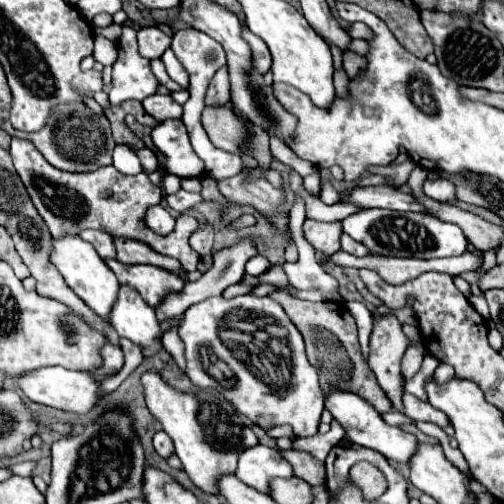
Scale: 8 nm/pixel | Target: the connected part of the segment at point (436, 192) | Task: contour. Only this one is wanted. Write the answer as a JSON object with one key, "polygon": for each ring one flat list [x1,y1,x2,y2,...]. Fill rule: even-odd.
{"polygon":[[439,178,439,180,425,180,423,182,423,190,425,190,425,196,437,200,437,202,449,202,449,200,455,200,455,190,453,190,453,184,445,178]]}

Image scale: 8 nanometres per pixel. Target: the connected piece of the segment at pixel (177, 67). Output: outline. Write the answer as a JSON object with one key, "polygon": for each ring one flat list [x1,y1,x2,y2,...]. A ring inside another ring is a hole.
{"polygon":[[167,50,165,54,163,54,163,64,165,64,165,68,167,68,167,74,169,74,169,78,171,80,175,80,183,90,187,90,187,86,189,86,189,74,185,72,185,68,181,66,181,62,175,58,175,54,173,54,173,50]]}

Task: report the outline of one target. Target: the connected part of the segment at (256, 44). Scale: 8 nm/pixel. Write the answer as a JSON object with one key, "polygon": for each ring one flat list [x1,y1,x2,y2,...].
{"polygon":[[241,28,241,36,243,40,251,46,251,52,253,52,253,66,257,68,257,72,261,74,267,74,269,68,271,68,271,54,269,54,269,48,263,44,261,38,253,36,253,32,249,32,249,28]]}

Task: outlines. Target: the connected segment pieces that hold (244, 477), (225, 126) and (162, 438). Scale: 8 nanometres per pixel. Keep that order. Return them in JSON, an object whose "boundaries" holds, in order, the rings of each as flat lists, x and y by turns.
{"boundaries":[[[257,444,241,452,235,476,247,486,257,488,259,492,267,492,269,478,289,478,293,476,293,468,279,450]],[[225,104,221,108,205,108,201,114,201,124,209,136,209,140,233,154,241,154,241,146,249,136,249,124,245,124,233,110,231,104]],[[157,432,157,434,155,434,153,446,155,446,155,450,159,452,159,456,163,456,163,458,169,458,169,456,175,452,173,442,169,440,169,436,167,436,165,432]]]}

